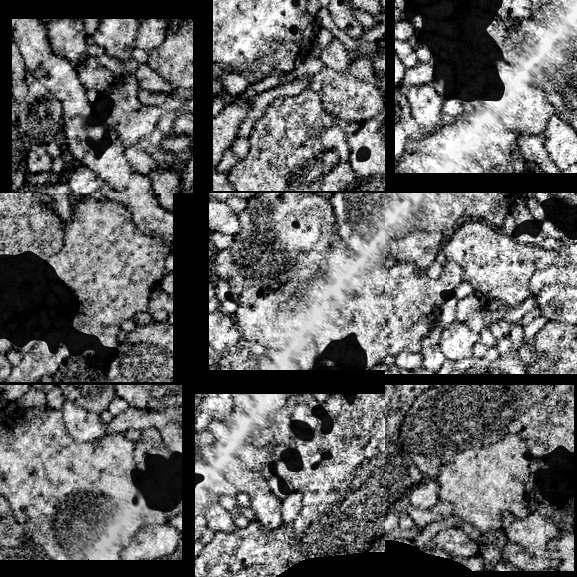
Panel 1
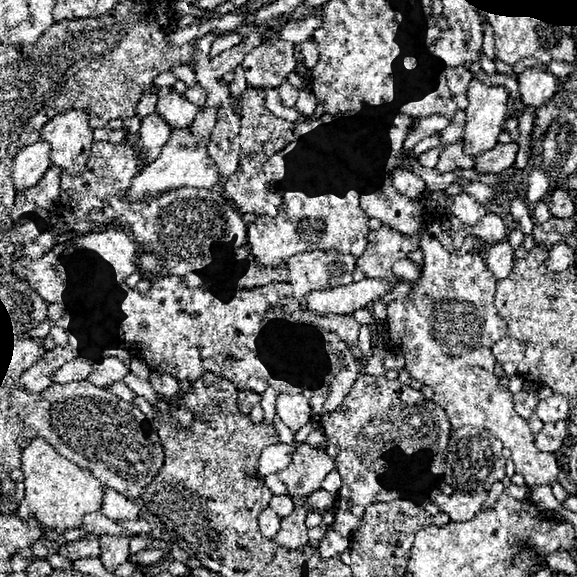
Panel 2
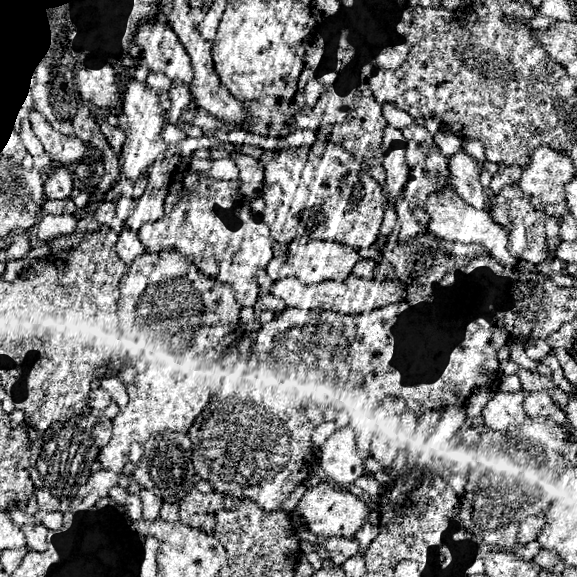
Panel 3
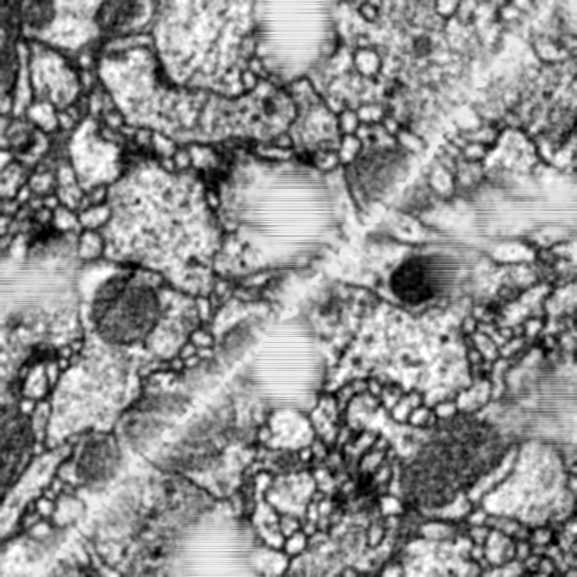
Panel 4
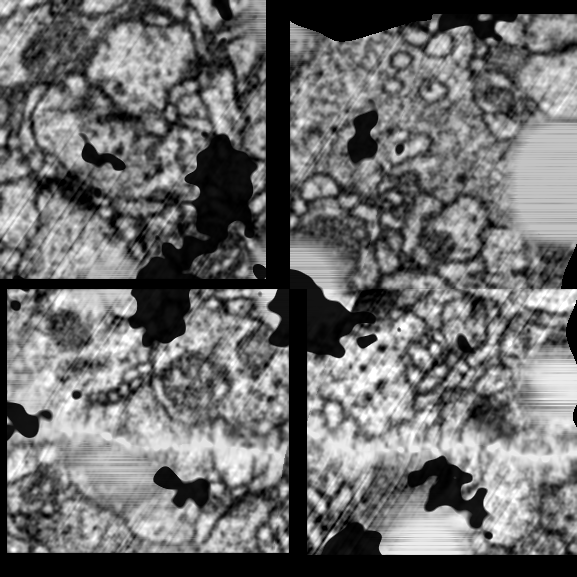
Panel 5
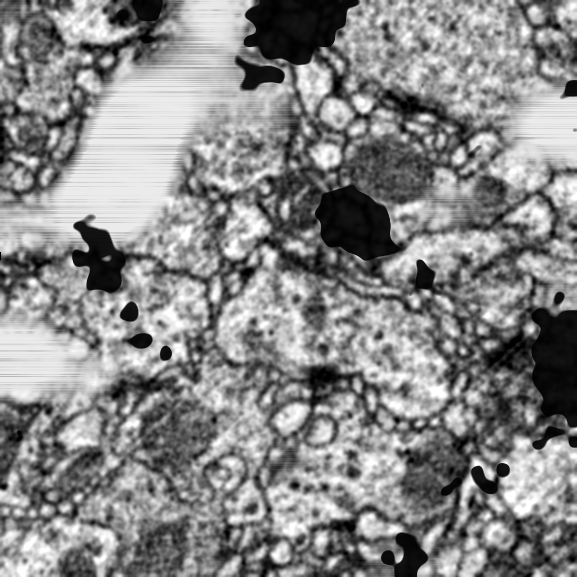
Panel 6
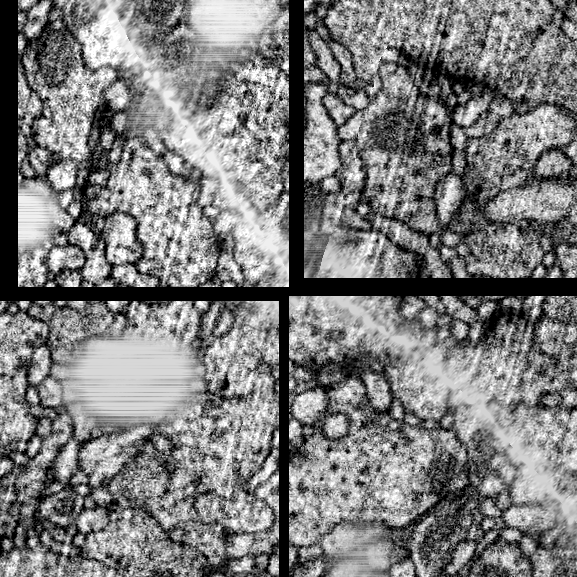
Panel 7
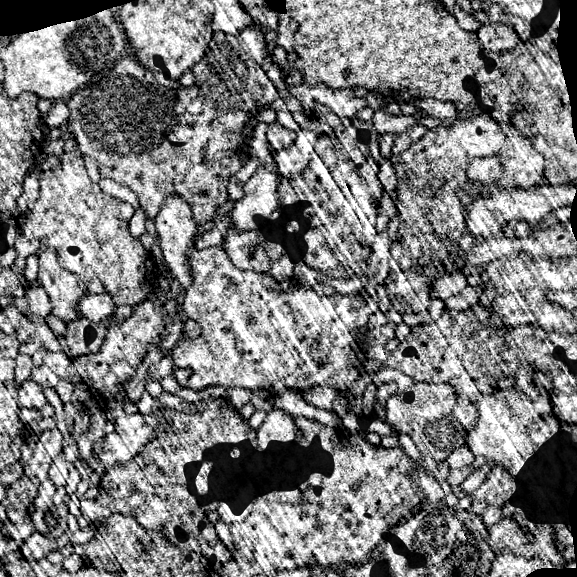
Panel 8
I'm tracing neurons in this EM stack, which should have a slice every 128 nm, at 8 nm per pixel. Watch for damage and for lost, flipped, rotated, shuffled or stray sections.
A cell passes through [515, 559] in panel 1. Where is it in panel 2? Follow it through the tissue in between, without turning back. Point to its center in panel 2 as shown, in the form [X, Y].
[19, 562]

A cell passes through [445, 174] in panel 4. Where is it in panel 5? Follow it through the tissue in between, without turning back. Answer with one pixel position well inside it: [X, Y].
[388, 260]

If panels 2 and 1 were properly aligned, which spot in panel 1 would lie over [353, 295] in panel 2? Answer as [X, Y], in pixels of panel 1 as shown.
[241, 227]

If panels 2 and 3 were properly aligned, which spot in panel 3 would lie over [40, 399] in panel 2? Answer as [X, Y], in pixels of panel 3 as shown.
[567, 435]

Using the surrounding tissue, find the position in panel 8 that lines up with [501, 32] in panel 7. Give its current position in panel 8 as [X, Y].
[417, 52]

